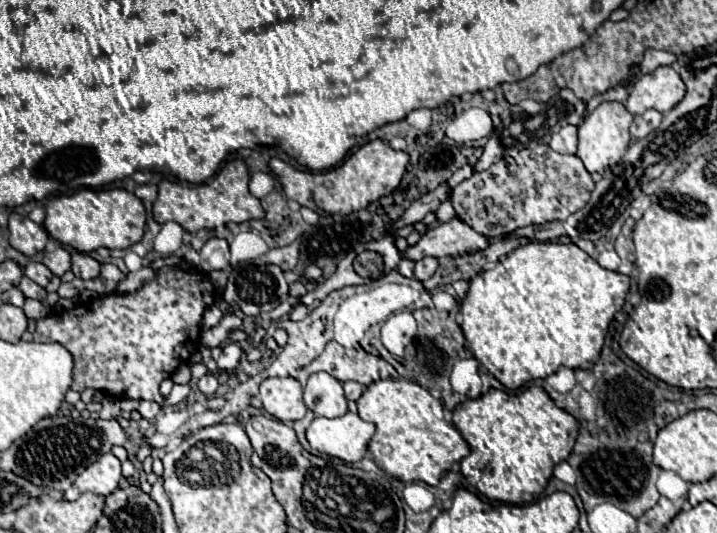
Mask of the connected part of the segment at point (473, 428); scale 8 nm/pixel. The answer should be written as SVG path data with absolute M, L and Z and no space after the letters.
M538 386L514 394L492 388L480 398L458 404L452 420L470 444L470 454L460 462L464 478L488 500L510 504L528 504L542 496L554 466L568 460L578 438L576 418L560 410Z

